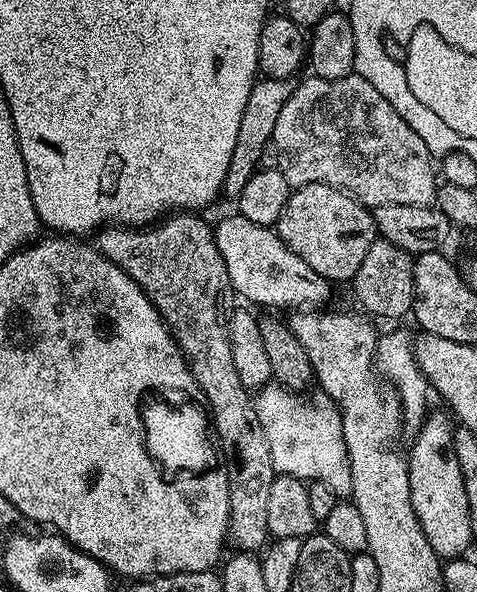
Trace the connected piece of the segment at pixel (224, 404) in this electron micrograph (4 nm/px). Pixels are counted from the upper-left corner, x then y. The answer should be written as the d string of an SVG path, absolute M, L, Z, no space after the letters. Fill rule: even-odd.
M180 211L167 214L149 225L107 225L97 232L96 246L104 257L108 257L108 261L124 269L124 273L128 273L128 277L140 285L182 350L188 369L202 391L201 397L206 401L213 434L214 431L218 434L218 443L222 446L220 455L226 464L228 477L229 542L234 542L239 552L254 553L268 543L268 493L272 490L276 472L264 425L260 425L260 417L254 408L254 399L240 381L240 373L236 373L236 364L232 362L230 315L236 310L236 296L228 277L228 265L224 265L224 257L220 257L220 249L214 240L214 227L206 224L198 215L201 214Z

